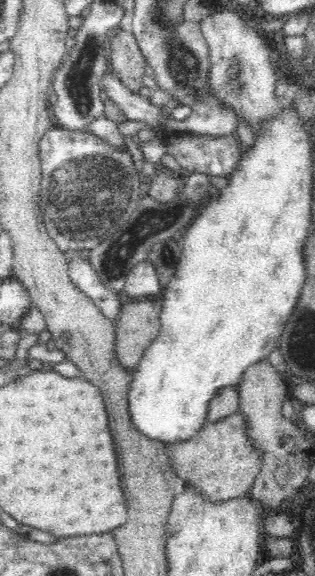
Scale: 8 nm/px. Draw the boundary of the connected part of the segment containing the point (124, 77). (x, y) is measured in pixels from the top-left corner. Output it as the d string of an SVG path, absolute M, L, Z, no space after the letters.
M118 29L110 41L110 69L122 80L122 84L130 92L138 92L142 84L142 76L147 73L146 58L142 56L133 32Z

